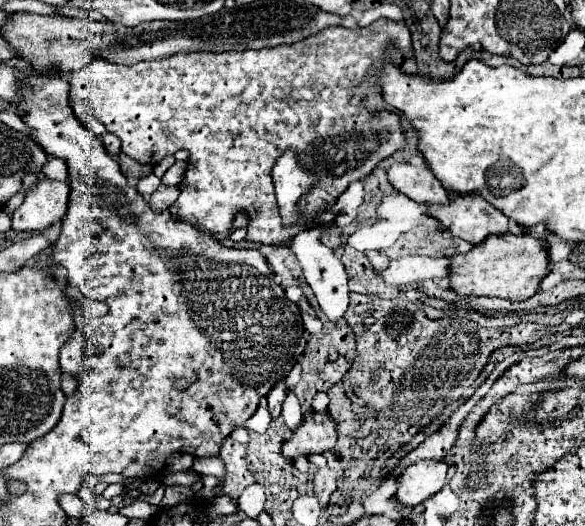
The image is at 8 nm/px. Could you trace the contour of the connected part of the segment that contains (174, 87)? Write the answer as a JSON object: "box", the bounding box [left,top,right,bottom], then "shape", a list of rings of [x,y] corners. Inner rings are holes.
{"box":[69,19,412,245],"shape":[[[378,19],[364,29],[326,27],[326,31],[320,31],[302,43],[278,45],[260,51],[190,51],[176,53],[164,61],[144,61],[130,67],[98,57],[88,67],[70,75],[69,102],[82,125],[86,125],[90,116],[98,117],[106,131],[120,137],[122,153],[142,165],[156,165],[162,157],[174,155],[178,149],[190,151],[186,179],[178,185],[180,197],[170,207],[174,217],[190,221],[202,231],[206,229],[210,233],[226,235],[232,229],[236,211],[244,211],[250,219],[248,241],[278,245],[290,241],[302,227],[282,225],[270,175],[276,159],[288,147],[298,151],[298,155],[302,155],[302,163],[316,171],[320,179],[336,179],[320,181],[320,185],[308,193],[308,217],[334,205],[350,181],[370,175],[378,161],[386,159],[404,145],[400,119],[396,115],[388,111],[370,113],[358,97],[354,97],[352,103],[354,89],[360,81],[364,81],[368,67],[384,53],[390,41],[398,45],[402,55],[412,55],[412,41],[406,23]]]}

